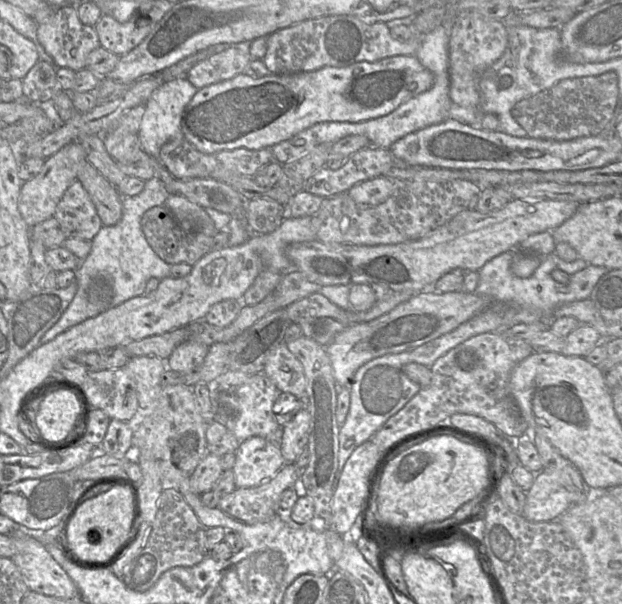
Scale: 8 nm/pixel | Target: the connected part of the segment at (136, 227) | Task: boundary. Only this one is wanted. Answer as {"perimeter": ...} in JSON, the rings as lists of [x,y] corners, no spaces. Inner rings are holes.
{"perimeter":[[[153,177],[145,182],[144,189],[138,195],[122,197],[122,217],[120,221],[112,226],[103,225],[91,240],[89,255],[75,269],[76,294],[60,319],[40,339],[39,345],[53,340],[59,334],[86,319],[93,318],[133,297],[143,295],[149,279],[162,280],[171,275],[171,265],[163,261],[152,250],[141,229],[143,214],[151,208],[164,205],[169,196],[170,193],[164,183],[158,177]],[[96,278],[101,278],[110,285],[112,297],[109,303],[90,302],[88,290],[91,282]]]}

